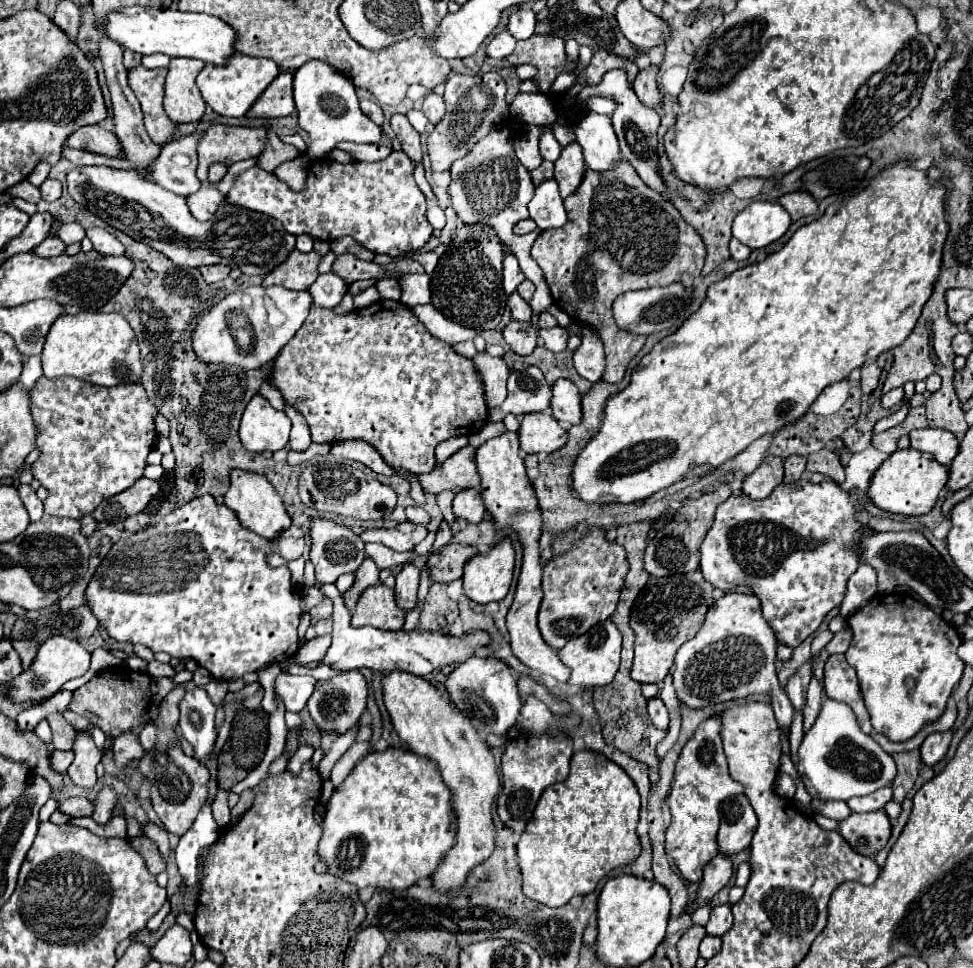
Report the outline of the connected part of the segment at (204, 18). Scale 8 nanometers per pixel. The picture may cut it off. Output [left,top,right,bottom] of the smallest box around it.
[106,6,234,64]

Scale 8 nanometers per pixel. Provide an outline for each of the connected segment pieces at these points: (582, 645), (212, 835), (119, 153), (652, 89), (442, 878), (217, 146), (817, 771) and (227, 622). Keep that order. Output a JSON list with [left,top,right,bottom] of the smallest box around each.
[[558,620,622,688],[176,777,220,888],[66,126,124,158],[634,66,664,110],[382,672,500,892],[196,124,266,181],[798,698,896,800],[86,494,304,682]]

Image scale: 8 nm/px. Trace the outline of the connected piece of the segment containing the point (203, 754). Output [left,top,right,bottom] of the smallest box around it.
[178,690,216,760]

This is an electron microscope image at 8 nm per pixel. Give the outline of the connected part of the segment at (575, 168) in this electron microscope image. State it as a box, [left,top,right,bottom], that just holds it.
[554,142,586,198]

